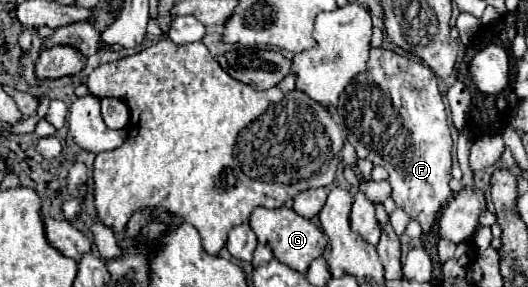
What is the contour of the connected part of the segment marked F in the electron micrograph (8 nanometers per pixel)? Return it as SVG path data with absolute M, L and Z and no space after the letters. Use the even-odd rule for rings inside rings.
M372 47L366 71L356 75L340 95L336 117L344 121L358 159L370 159L390 173L388 181L396 207L418 221L422 229L430 229L438 211L454 199L448 185L452 179L452 137L430 67L390 49Z

